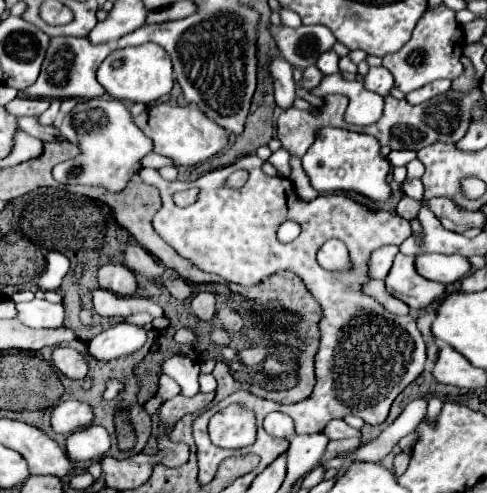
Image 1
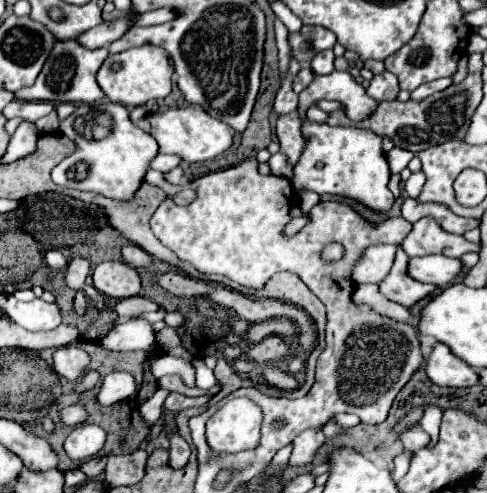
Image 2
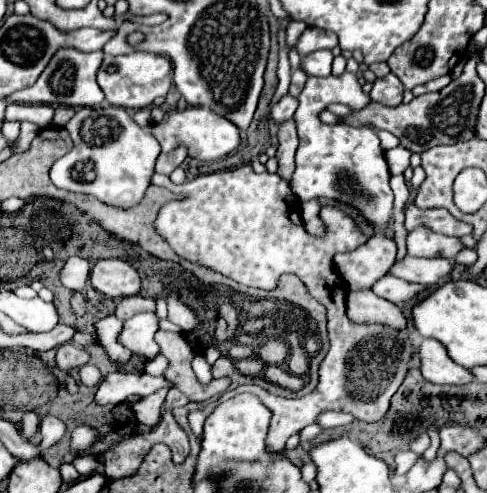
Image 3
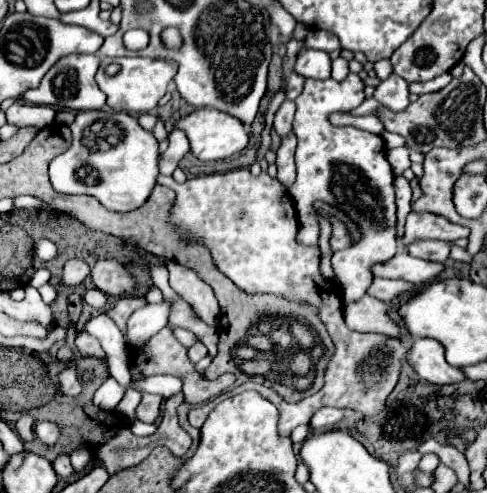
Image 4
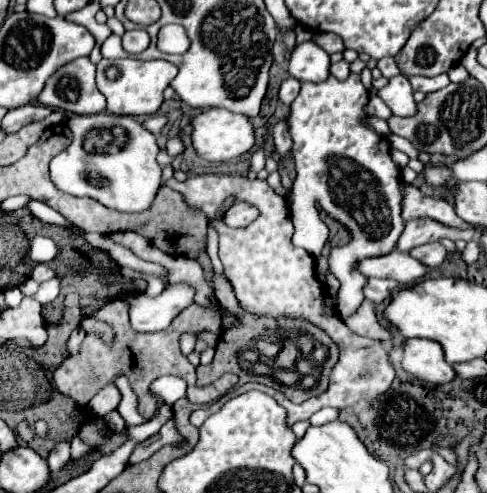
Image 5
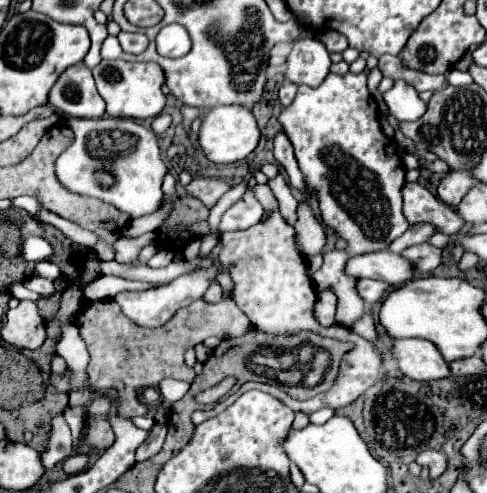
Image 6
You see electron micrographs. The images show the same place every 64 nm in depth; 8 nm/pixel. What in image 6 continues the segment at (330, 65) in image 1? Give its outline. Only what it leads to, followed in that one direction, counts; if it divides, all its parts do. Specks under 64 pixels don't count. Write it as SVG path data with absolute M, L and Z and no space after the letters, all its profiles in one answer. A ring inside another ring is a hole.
M316 38L294 40L284 72L288 82L316 88L322 84L328 72L330 72L330 56L324 44L320 44L320 40Z

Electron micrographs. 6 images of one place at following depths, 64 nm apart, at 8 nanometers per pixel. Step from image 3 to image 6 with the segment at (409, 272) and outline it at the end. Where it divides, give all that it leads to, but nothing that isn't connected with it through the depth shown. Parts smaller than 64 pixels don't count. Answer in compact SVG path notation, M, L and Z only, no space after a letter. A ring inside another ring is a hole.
M388 250L352 256L344 270L352 278L376 278L376 280L384 280L392 286L400 286L400 284L412 280L412 276L414 276L412 264L406 258L392 254Z

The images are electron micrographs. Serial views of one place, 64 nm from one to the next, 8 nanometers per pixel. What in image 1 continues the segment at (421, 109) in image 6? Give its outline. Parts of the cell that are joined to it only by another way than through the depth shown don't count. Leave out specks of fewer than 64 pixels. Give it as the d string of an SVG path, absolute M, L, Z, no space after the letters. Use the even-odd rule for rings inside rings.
M384 66L370 68L368 76L364 78L364 86L366 86L366 90L376 92L384 98L384 96L390 96L390 90L394 88L394 76Z

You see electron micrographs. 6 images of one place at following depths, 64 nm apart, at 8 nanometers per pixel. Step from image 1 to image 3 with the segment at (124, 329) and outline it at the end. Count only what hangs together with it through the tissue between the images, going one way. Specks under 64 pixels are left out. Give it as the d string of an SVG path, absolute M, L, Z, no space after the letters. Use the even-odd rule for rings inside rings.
M140 312L136 316L132 316L130 320L124 322L128 326L128 336L126 332L120 334L120 342L132 350L134 354L142 354L148 360L154 358L159 353L159 347L154 340L160 318L156 312ZM132 334L132 336L130 336Z

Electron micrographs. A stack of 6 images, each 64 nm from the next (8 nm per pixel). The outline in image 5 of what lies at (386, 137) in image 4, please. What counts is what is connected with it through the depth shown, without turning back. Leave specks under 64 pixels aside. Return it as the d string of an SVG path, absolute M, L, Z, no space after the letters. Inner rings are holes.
M390 134L387 138L392 149L398 149L406 153L410 159L418 158L419 151L407 139L395 134Z

